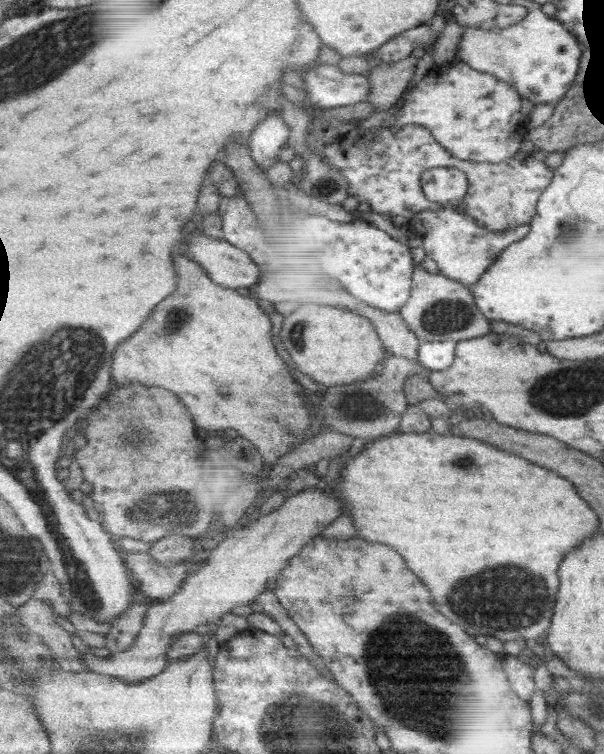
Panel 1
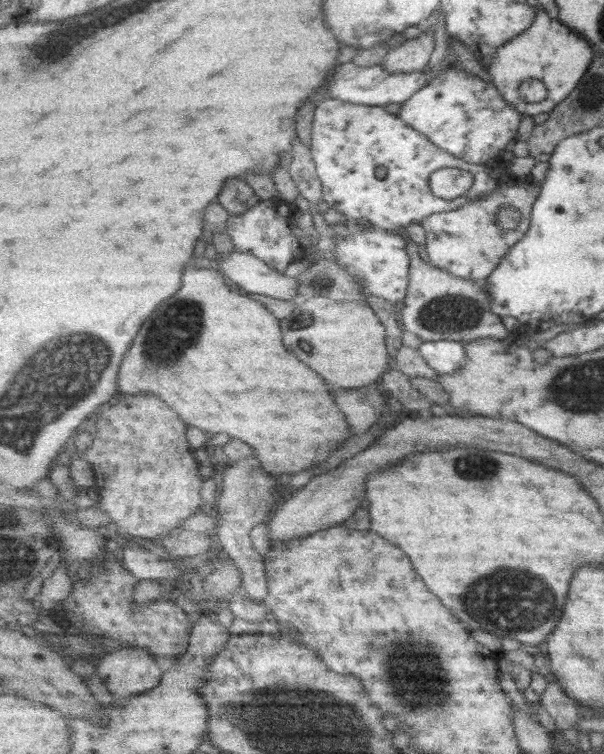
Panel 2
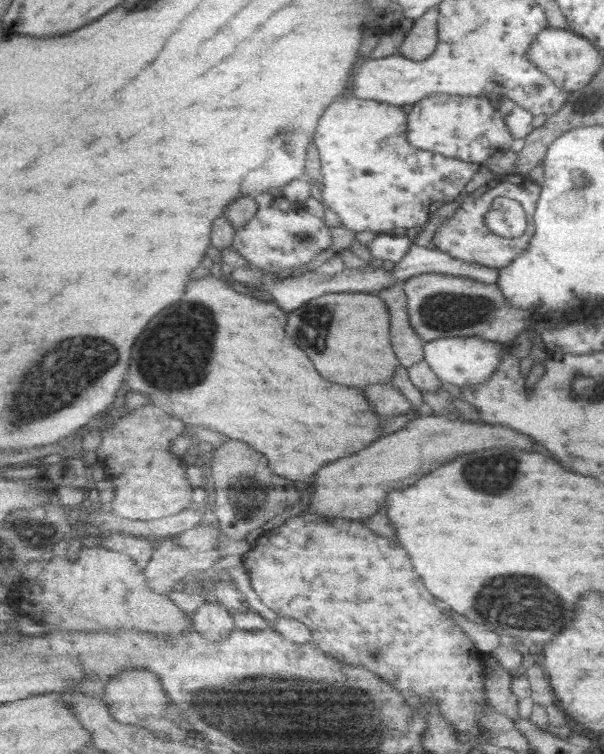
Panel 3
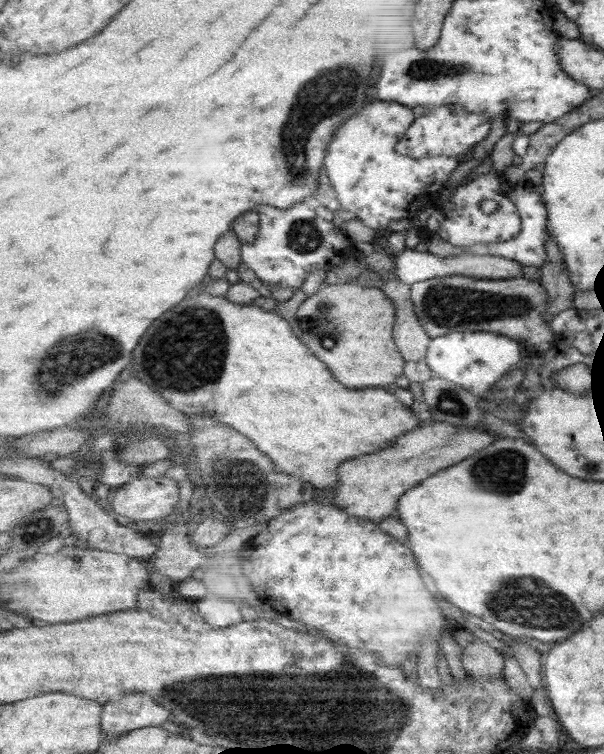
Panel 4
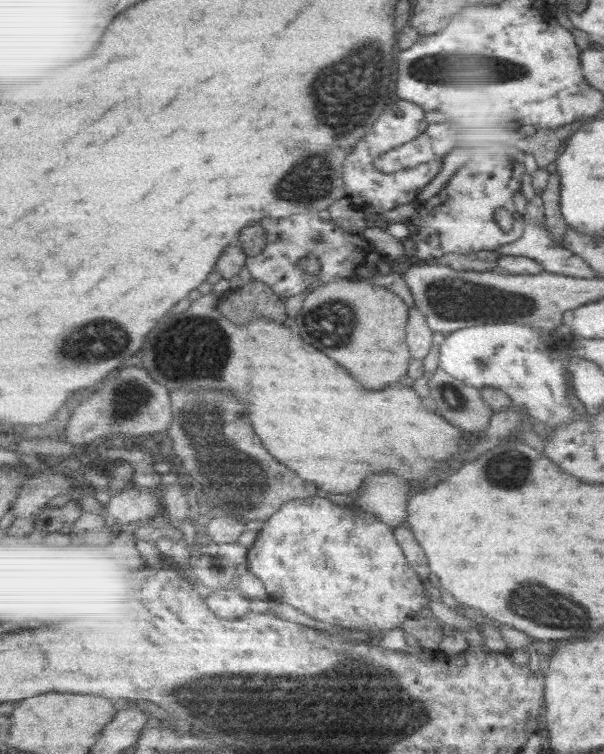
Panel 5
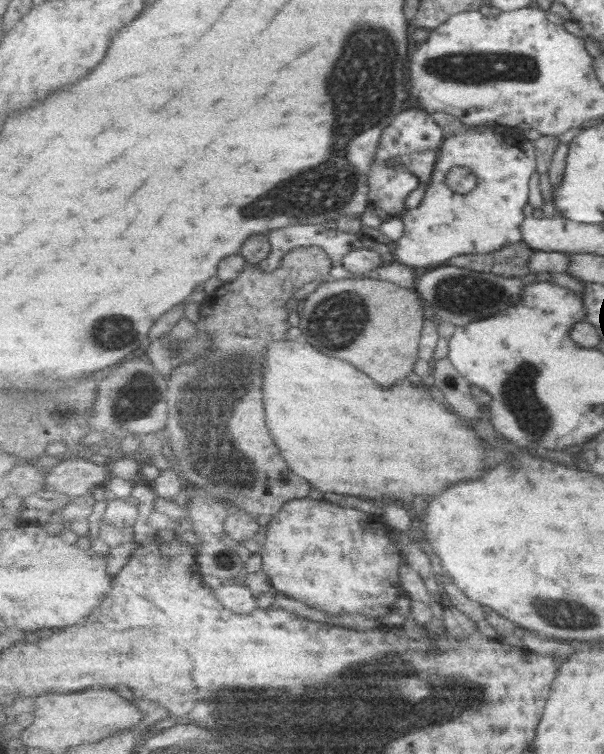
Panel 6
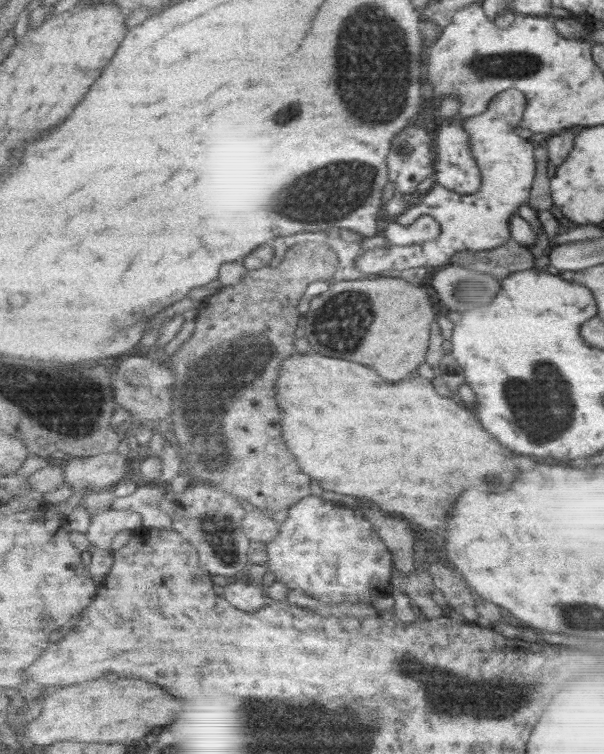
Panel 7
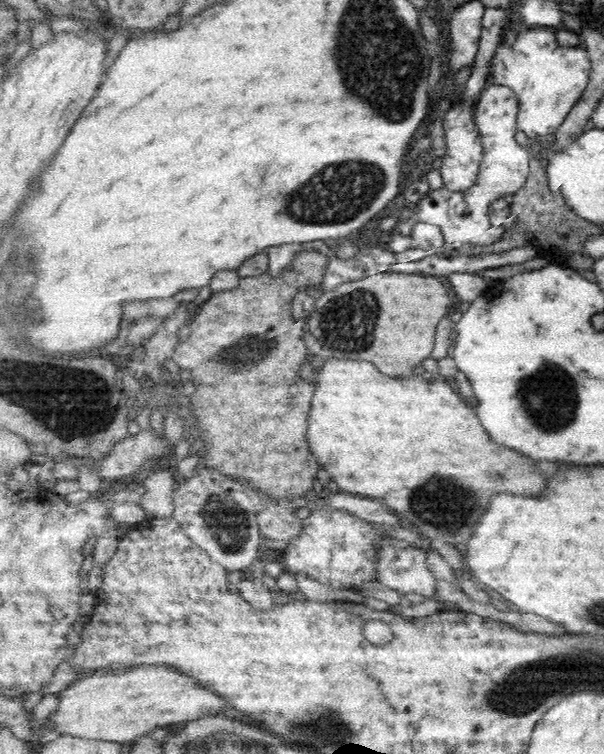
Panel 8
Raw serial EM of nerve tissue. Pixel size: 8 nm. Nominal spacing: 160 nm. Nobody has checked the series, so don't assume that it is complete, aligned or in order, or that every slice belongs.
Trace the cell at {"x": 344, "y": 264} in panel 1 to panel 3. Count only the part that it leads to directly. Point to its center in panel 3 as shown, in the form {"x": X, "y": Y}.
{"x": 386, "y": 248}

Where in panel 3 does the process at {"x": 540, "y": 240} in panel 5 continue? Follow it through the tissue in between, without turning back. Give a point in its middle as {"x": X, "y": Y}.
{"x": 465, "y": 235}

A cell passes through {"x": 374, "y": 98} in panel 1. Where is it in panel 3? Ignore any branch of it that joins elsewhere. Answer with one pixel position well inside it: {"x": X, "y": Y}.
{"x": 422, "y": 42}

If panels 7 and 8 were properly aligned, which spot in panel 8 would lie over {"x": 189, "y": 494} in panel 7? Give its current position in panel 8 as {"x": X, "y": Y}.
{"x": 193, "y": 491}

